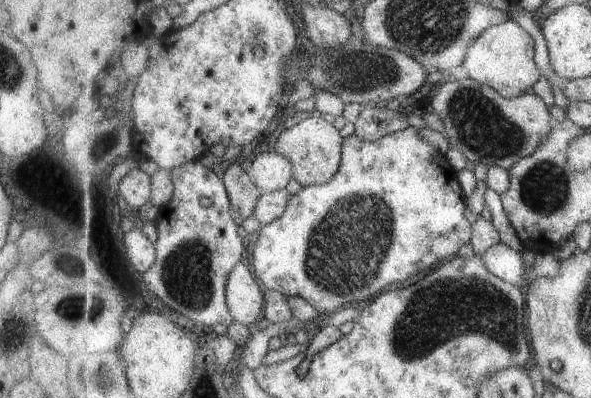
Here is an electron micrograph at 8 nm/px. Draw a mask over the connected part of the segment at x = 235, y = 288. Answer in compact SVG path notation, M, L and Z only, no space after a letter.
M240 261L230 273L226 298L236 321L251 327L266 308L264 287L247 261Z

